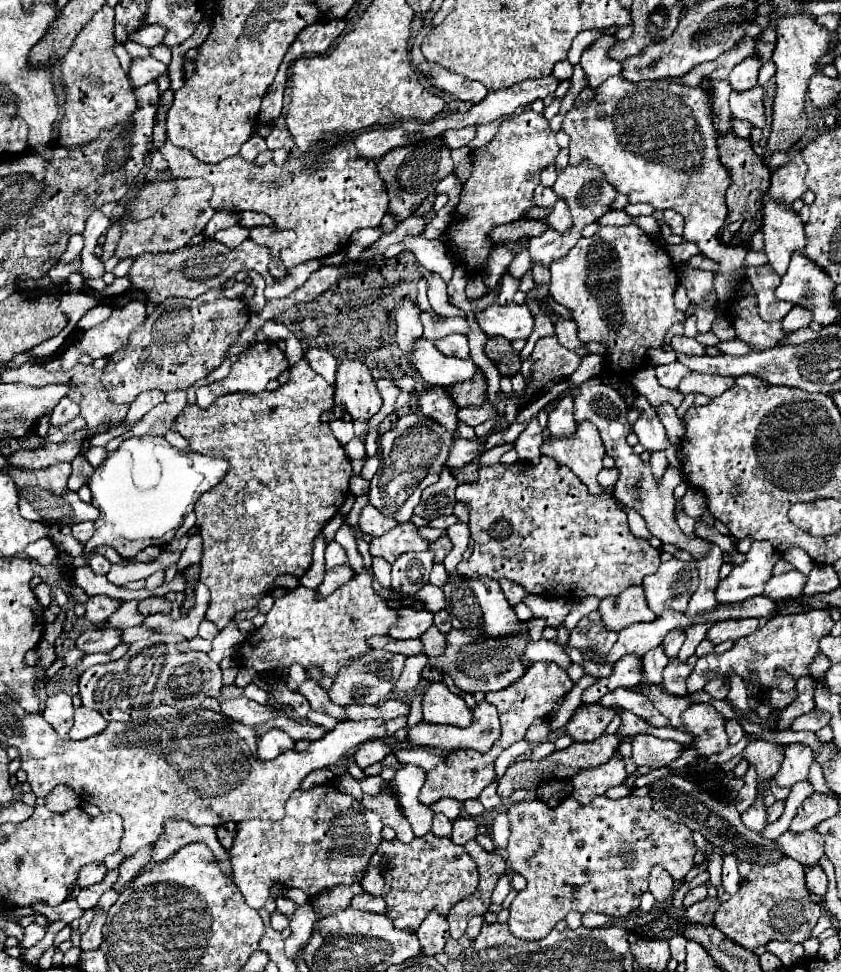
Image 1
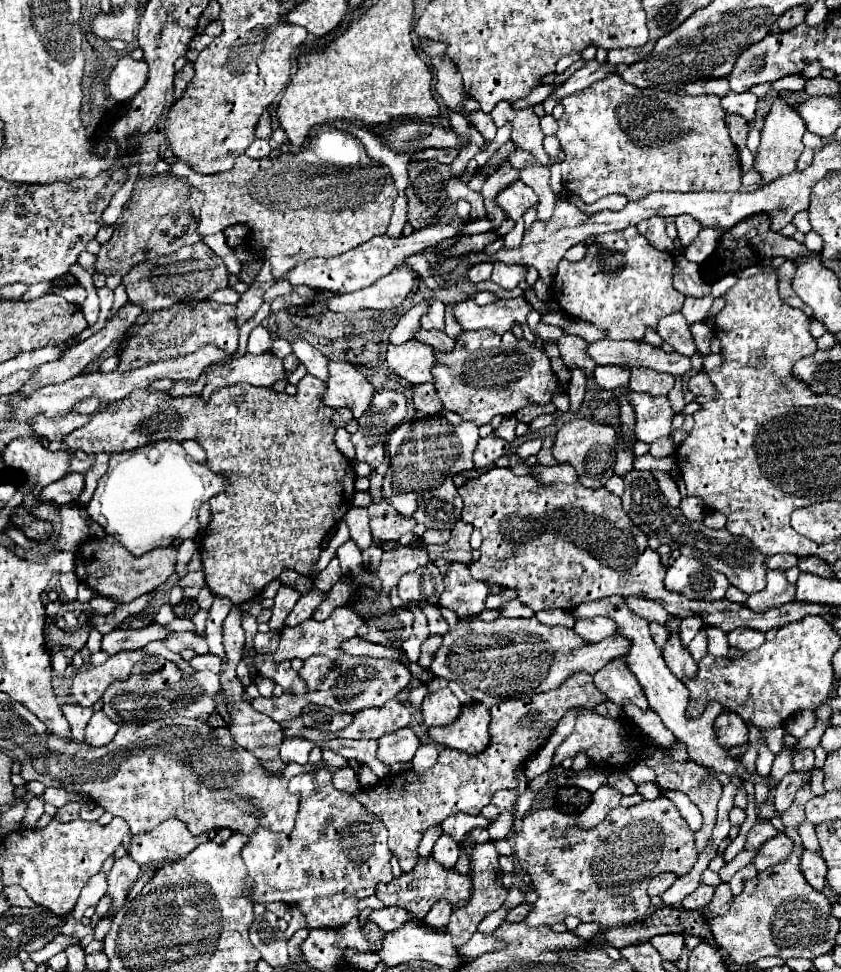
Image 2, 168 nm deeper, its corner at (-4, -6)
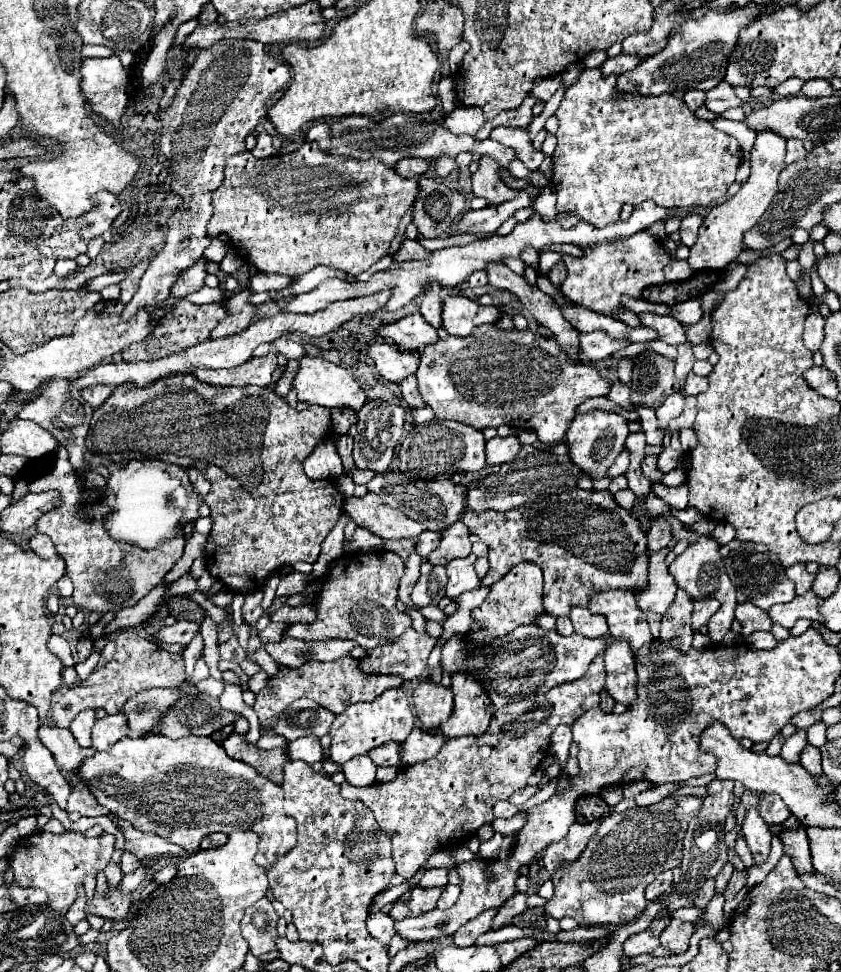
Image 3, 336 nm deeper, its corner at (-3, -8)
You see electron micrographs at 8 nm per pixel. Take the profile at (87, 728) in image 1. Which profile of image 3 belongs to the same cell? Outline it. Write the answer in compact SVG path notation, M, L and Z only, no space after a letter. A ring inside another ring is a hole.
M108 714L96 720L92 728L92 748L94 750L110 750L114 742L128 734L126 718L122 714Z

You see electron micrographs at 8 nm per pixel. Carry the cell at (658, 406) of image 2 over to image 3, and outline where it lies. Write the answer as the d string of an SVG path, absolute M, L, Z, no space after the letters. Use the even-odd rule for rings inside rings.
M674 392L670 398L666 398L666 402L662 406L656 408L656 418L658 418L658 430L666 432L668 430L668 424L670 420L678 418L680 412L682 412L682 406L684 406L684 394L680 392Z

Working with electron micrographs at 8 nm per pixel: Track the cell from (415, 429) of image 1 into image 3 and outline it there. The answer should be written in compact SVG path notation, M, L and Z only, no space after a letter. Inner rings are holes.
M434 420L422 426L416 426L410 434L404 436L402 446L398 446L400 472L410 476L420 476L422 480L440 482L452 478L456 472L480 472L486 466L484 458L486 438L480 430L472 426L462 426L462 422Z

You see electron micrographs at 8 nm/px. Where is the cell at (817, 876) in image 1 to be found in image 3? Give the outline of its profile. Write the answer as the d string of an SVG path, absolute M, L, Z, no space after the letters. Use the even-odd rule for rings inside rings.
M806 828L796 830L782 830L780 832L784 842L784 854L792 858L792 864L798 874L810 874L814 872L810 862L810 842L806 838Z

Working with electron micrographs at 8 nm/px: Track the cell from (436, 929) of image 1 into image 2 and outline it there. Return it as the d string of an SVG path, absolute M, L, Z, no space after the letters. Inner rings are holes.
M439 900L433 904L433 908L429 910L429 914L425 916L425 924L439 930L447 926L447 920L451 916L451 904L447 904L447 900Z

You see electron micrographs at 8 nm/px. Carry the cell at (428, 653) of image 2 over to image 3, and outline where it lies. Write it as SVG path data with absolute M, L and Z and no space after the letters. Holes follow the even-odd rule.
M410 628L394 642L368 650L368 656L360 660L360 668L364 672L400 674L404 680L420 678L426 670L428 654L436 642L436 638Z

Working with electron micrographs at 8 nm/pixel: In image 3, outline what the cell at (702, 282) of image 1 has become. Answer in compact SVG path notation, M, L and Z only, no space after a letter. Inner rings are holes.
M672 258L664 272L666 272L668 282L682 282L682 280L688 280L692 276L692 268L688 266L688 262L678 260L678 258Z

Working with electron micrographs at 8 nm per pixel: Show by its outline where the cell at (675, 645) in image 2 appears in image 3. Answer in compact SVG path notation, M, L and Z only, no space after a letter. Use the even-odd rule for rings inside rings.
M678 590L672 606L662 616L660 622L660 640L662 646L670 646L674 650L690 650L692 648L692 628L690 628L690 616L692 616L692 598Z

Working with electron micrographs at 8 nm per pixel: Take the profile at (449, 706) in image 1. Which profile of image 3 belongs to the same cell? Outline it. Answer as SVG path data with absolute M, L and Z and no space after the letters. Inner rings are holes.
M422 682L414 690L414 708L424 728L438 728L452 714L452 690L432 682Z

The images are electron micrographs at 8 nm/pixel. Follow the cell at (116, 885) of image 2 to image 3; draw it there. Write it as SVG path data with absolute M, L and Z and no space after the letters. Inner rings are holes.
M124 852L122 856L122 862L120 862L120 868L122 868L122 874L132 874L142 862L138 858L134 858L130 852Z

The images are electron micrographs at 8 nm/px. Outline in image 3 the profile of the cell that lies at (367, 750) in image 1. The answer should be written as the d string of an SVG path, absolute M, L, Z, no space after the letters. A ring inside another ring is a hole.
M414 728L410 732L410 738L406 742L400 742L400 754L402 754L402 766L424 762L438 754L446 740L442 734L426 734L420 728Z

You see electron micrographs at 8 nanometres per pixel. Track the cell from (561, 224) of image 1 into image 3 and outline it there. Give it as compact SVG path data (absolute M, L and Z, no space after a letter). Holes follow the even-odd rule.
M392 114L384 120L364 118L364 116L346 116L342 120L330 122L334 144L332 154L352 156L352 158L372 158L378 156L386 166L394 166L396 162L404 158L440 158L440 154L450 154L450 158L456 158L460 152L470 152L476 156L490 156L494 158L502 168L508 168L512 160L516 158L516 152L512 148L506 148L494 140L476 140L474 136L456 136L452 134L442 120L426 120L424 116L414 114Z

